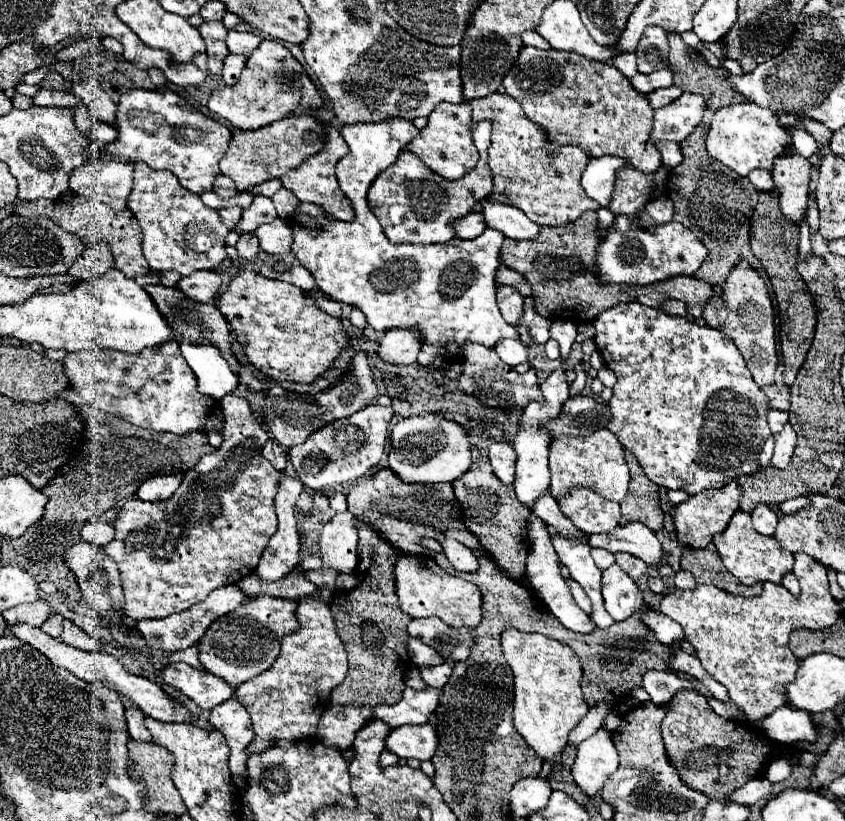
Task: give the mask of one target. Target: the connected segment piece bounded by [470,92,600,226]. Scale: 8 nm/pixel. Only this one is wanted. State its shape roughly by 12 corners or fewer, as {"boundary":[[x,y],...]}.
{"boundary":[[508,94],[470,100],[492,120],[490,200],[540,226],[598,210],[580,186],[588,156],[548,136]]}

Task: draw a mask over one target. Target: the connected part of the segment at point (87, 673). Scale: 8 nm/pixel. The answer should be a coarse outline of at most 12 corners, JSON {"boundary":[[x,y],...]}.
{"boundary":[[28,624],[12,634],[86,682],[124,694],[162,722],[190,722],[158,684],[116,656],[84,652]]}

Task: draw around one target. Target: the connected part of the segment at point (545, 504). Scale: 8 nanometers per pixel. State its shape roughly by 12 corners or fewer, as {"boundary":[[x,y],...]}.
{"boundary":[[550,490],[536,500],[534,514],[566,538],[588,538],[560,512]]}

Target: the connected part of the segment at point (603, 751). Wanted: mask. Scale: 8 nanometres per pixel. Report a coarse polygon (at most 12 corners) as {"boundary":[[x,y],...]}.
{"boundary":[[600,728],[578,746],[570,772],[588,798],[618,768],[612,734]]}

